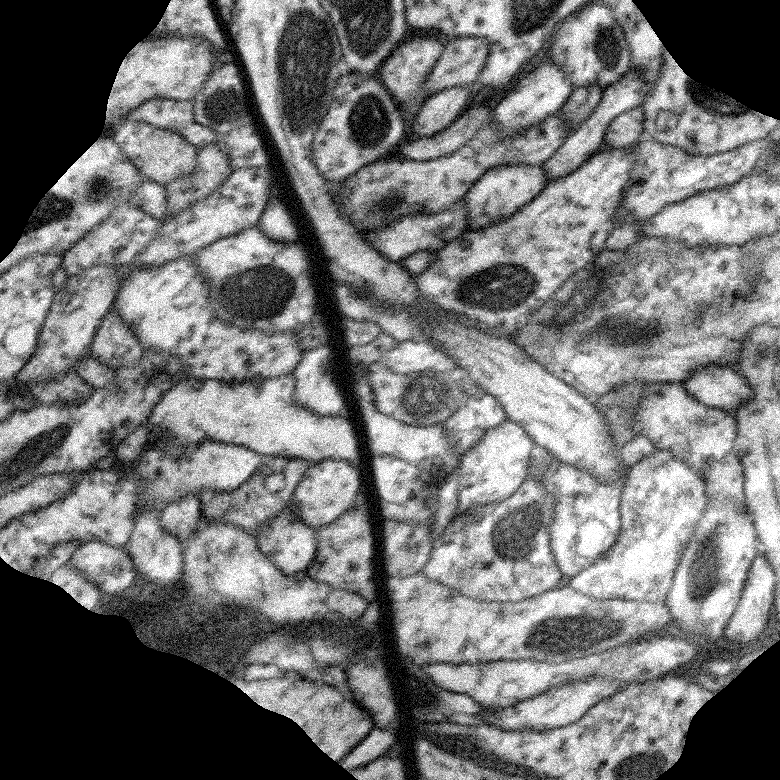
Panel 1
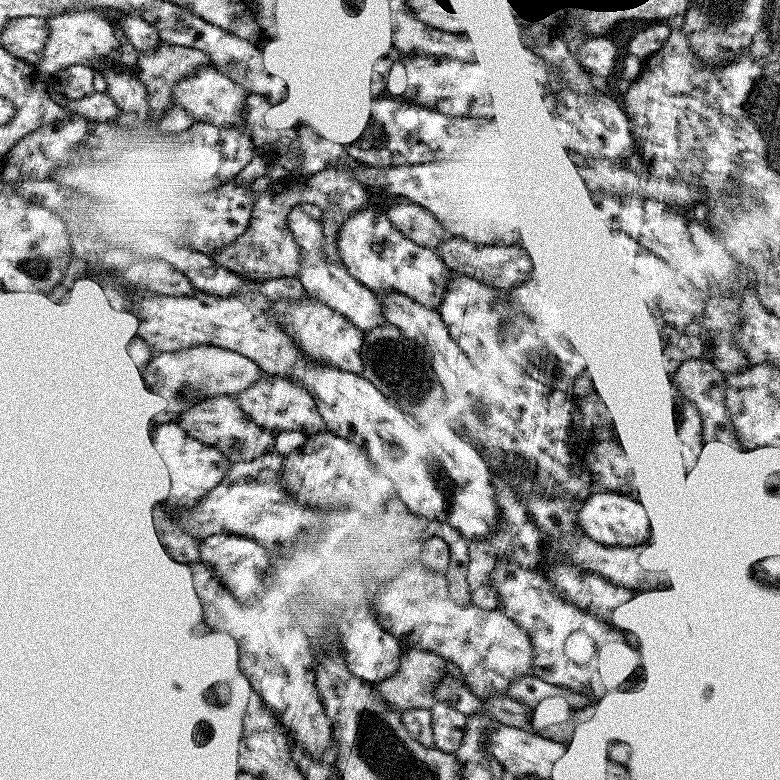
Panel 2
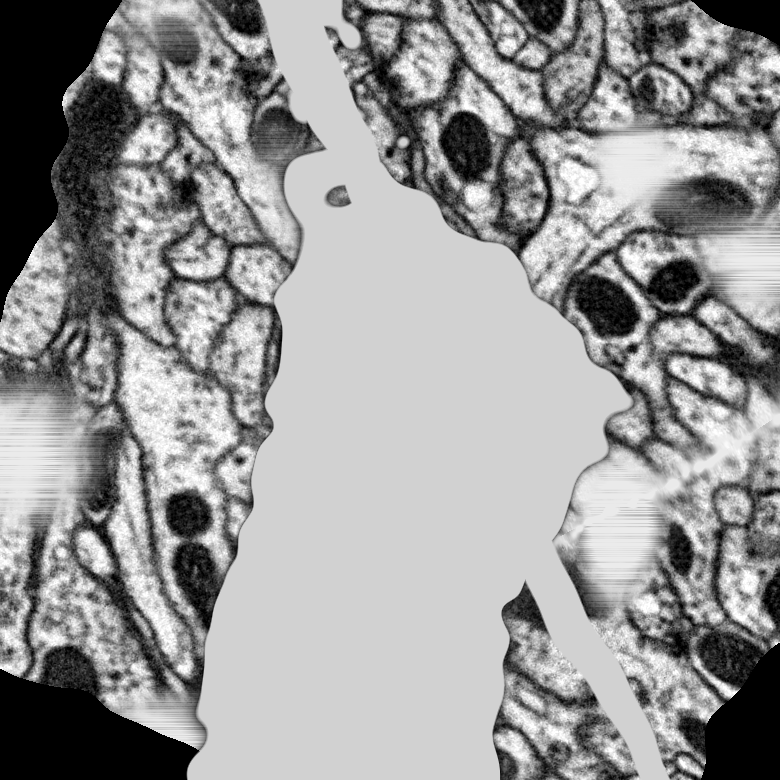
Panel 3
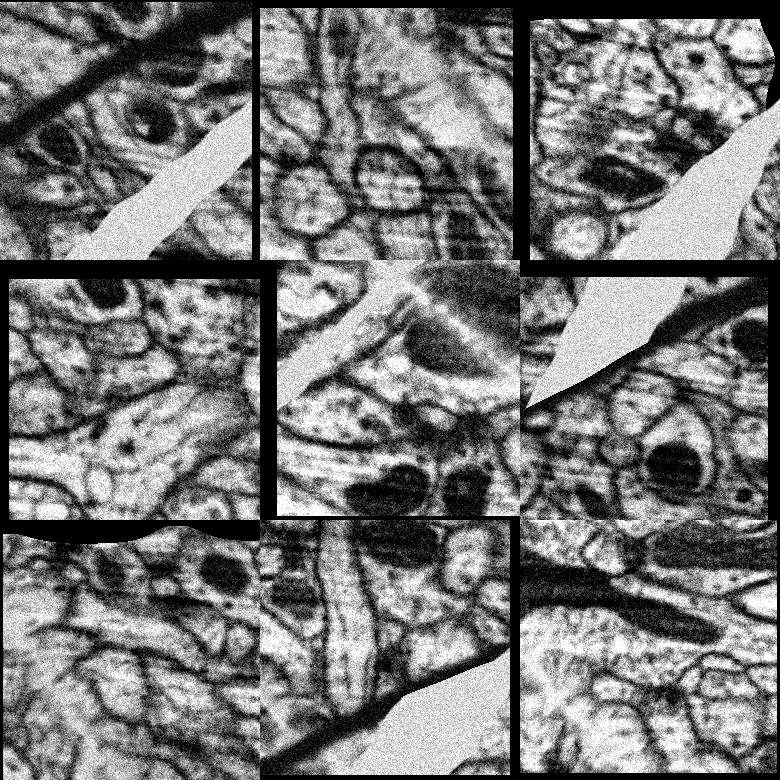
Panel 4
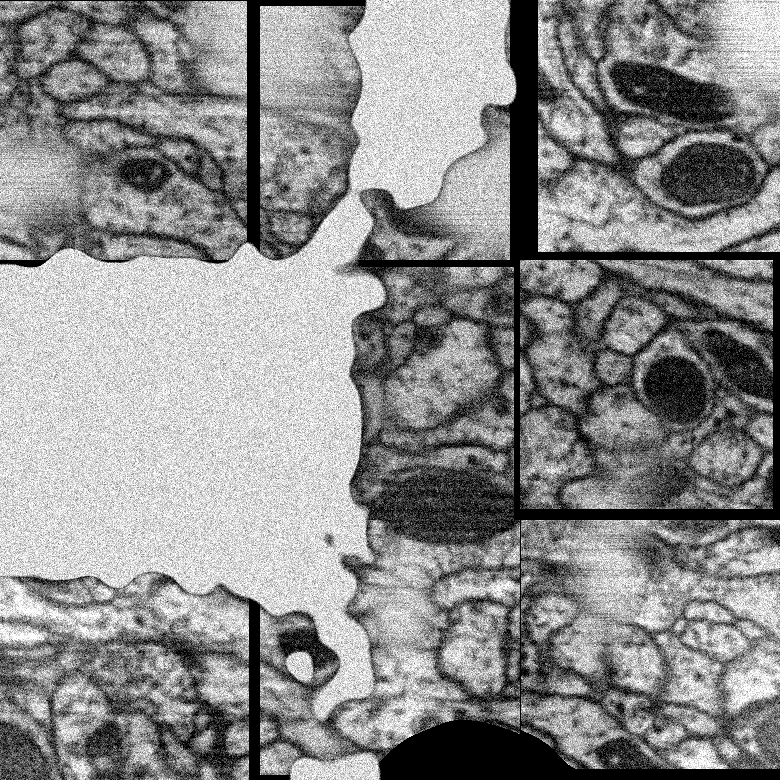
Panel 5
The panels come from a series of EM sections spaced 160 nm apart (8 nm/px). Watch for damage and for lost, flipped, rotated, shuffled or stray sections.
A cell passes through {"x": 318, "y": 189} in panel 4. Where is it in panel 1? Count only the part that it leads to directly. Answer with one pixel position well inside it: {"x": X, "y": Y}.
{"x": 290, "y": 543}

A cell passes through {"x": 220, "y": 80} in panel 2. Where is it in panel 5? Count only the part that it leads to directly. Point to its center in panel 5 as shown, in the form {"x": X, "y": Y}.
{"x": 637, "y": 665}

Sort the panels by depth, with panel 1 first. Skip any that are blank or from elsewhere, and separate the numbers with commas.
1, 3, 4, 5, 2

